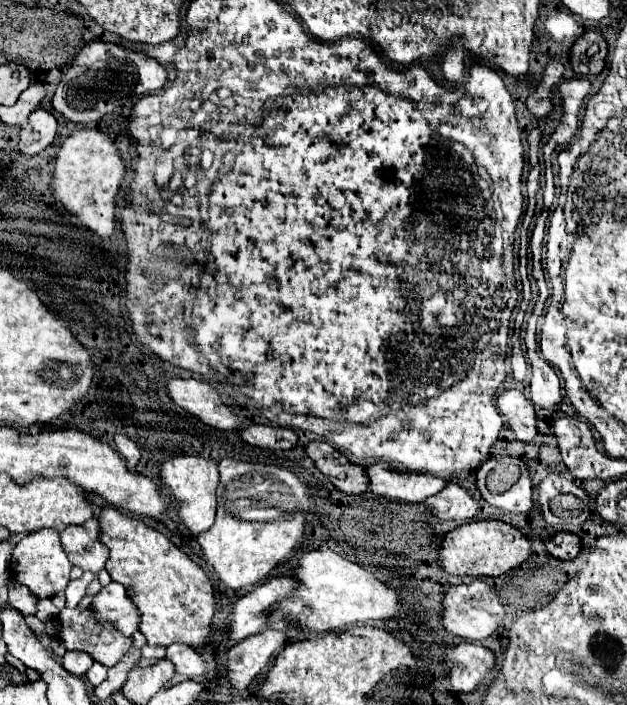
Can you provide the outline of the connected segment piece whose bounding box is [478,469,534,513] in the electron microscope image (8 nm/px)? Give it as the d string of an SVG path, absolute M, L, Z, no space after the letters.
M522 469L522 475L518 479L518 483L514 483L506 493L492 493L486 489L486 475L480 471L478 473L478 489L482 491L482 497L504 511L510 513L528 513L534 507L532 501L532 479L528 469Z

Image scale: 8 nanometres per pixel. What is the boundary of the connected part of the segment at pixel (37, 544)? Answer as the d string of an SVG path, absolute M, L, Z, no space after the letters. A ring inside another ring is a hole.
M38 529L34 533L28 533L26 537L18 539L12 549L12 561L10 561L12 575L26 585L38 599L50 599L56 593L66 589L66 583L70 581L72 563L60 543L60 535L54 529Z

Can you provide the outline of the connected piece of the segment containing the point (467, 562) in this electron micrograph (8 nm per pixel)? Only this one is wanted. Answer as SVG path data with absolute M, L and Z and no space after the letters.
M494 519L472 521L456 527L446 535L440 549L440 565L450 575L458 575L458 577L484 577L484 575L498 577L528 561L534 555L530 545L532 545L530 537L520 529L516 529L514 525Z

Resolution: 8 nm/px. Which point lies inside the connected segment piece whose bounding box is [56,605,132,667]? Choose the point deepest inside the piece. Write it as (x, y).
(77, 629)

